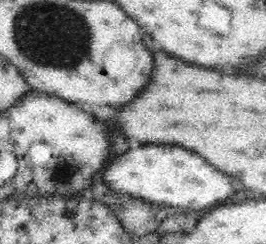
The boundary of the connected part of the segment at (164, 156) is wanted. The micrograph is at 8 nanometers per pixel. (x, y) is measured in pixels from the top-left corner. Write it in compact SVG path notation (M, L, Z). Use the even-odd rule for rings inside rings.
M134 144L125 154L111 158L105 170L101 170L101 178L114 192L167 208L211 209L221 206L233 192L245 192L236 180L215 169L199 154L169 144Z

